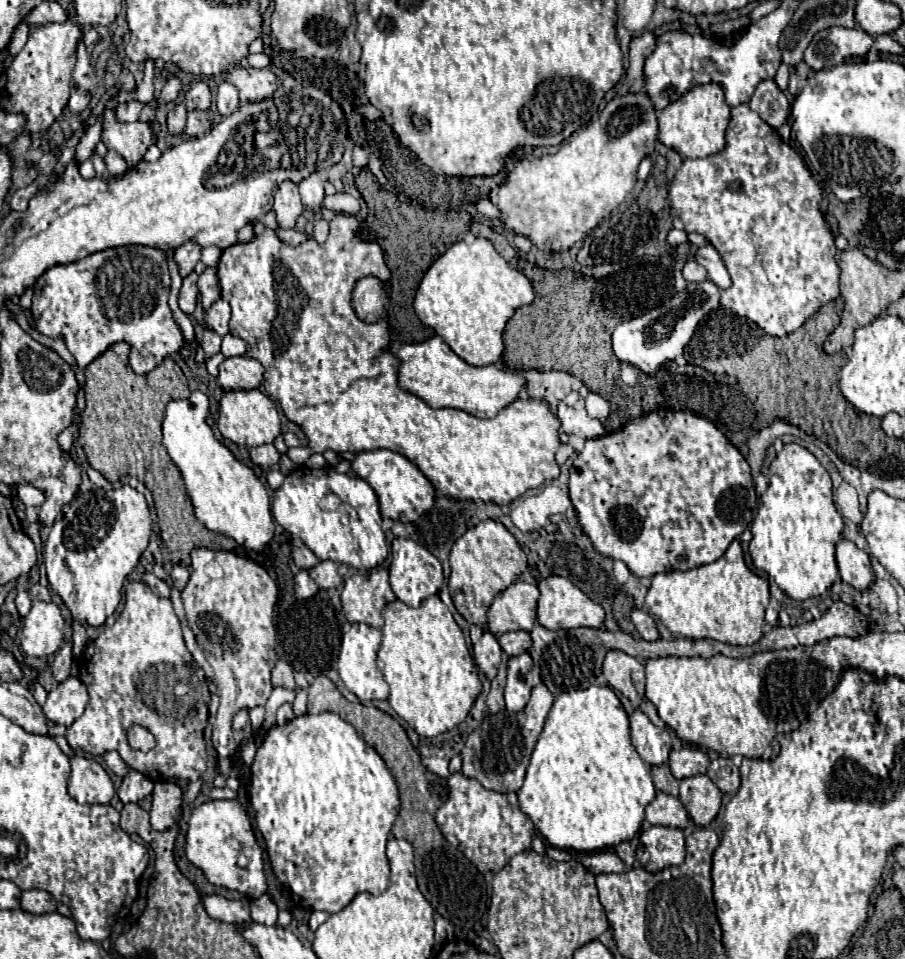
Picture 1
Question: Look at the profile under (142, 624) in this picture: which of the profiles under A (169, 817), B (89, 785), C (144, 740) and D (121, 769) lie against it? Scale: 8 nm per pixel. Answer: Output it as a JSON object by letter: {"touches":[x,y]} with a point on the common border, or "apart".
{"A":{"touches":[167,780]},"B":{"touches":[88,755]},"C":{"touches":[148,730]},"D":{"touches":[119,755]}}

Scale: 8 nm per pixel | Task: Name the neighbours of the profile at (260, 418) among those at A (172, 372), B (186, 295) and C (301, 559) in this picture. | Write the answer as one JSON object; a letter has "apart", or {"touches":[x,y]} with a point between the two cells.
{"A":"apart","B":"apart","C":"apart"}

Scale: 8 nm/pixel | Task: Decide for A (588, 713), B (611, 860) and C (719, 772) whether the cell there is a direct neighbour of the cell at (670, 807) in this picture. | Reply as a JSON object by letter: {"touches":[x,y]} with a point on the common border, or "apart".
{"A":{"touches":[647,805]},"B":"apart","C":"apart"}

